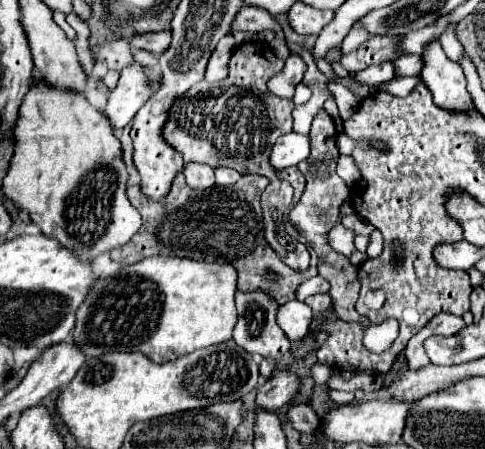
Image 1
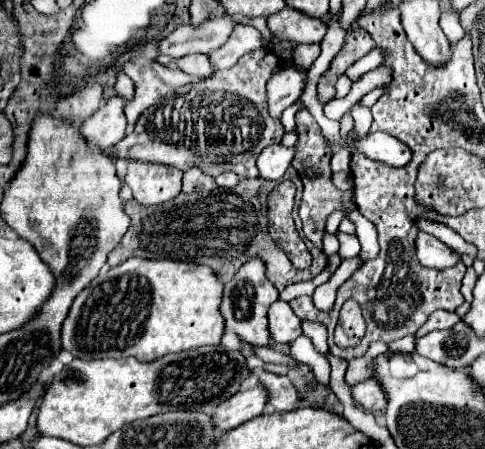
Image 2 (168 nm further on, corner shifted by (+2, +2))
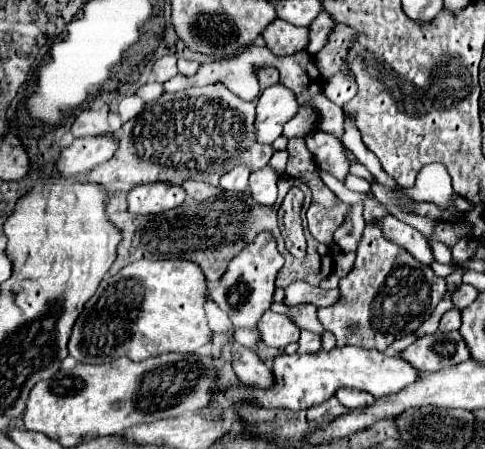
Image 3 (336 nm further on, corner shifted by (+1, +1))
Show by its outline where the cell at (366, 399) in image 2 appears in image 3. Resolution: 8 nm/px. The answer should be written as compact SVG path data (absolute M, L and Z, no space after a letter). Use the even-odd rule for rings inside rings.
M339 389L335 393L335 397L341 401L341 405L345 405L347 409L357 409L357 407L365 407L365 405L371 405L373 403L373 395L365 393L365 391L359 391L359 389Z

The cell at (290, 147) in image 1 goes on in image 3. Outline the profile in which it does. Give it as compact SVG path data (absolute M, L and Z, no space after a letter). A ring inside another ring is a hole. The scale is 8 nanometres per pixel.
M267 165L259 171L253 171L249 177L249 193L255 205L271 207L277 201L277 173Z

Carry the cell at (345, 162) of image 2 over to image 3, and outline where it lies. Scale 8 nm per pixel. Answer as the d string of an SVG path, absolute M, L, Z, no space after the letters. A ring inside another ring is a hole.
M349 175L347 181L345 181L345 185L347 185L349 189L353 189L353 191L365 191L365 193L371 191L371 185L369 185L365 179L359 179L359 177L355 177L355 175Z

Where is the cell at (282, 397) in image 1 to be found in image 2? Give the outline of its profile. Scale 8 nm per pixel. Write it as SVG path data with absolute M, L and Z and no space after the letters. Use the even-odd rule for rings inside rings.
M258 382L252 390L240 390L232 398L224 400L214 414L214 422L218 430L230 430L236 428L264 412L264 406L268 404L268 390Z

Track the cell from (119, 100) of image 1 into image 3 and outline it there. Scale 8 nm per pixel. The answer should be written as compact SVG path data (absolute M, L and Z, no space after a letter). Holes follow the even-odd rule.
M85 137L75 139L67 149L61 151L55 167L61 177L81 177L99 163L105 163L117 151L113 137Z

